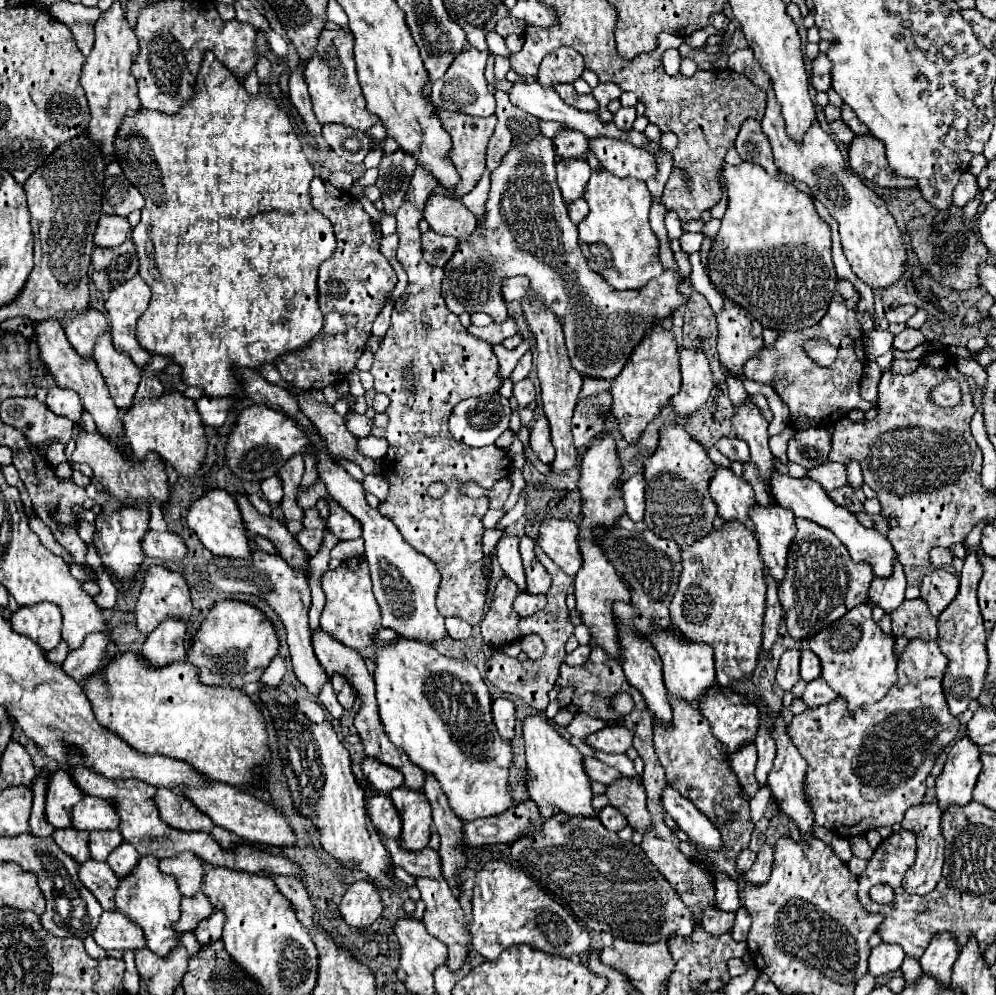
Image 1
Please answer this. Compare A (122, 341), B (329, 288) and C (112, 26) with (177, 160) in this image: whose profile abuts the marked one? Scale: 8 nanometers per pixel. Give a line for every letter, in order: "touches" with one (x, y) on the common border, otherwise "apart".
A: touches (142, 313)
B: touches (317, 270)
C: touches (119, 128)

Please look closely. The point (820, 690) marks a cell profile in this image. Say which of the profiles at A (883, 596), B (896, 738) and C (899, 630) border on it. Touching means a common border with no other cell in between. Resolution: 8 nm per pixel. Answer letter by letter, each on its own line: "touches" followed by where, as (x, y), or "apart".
A: apart
B: touches (824, 703)
C: apart

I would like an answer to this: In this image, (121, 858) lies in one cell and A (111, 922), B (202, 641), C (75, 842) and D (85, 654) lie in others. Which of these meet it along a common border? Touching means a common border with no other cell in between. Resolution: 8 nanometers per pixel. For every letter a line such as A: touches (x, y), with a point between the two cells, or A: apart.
A: apart
B: apart
C: apart
D: apart

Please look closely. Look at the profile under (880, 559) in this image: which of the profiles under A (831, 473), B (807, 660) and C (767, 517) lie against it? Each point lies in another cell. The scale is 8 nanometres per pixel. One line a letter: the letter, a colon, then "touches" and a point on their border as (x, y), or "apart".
A: touches (818, 482)
B: apart
C: touches (785, 507)

